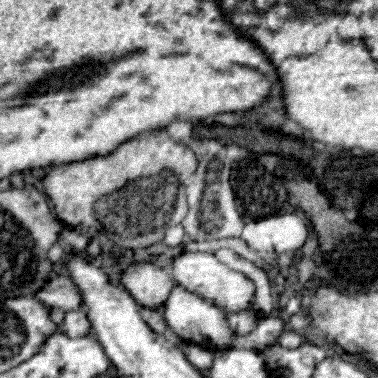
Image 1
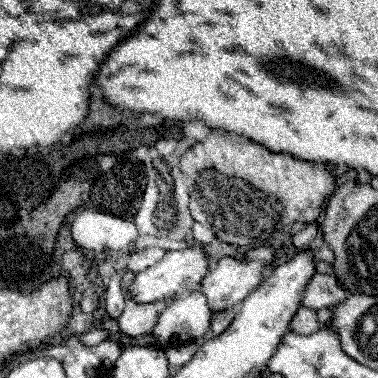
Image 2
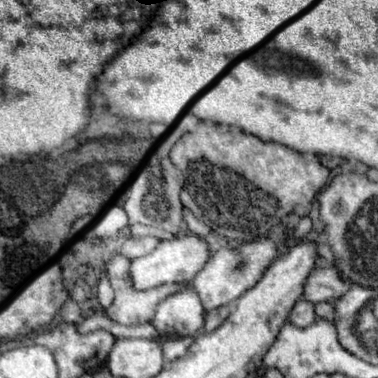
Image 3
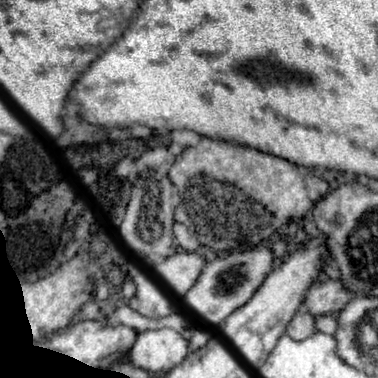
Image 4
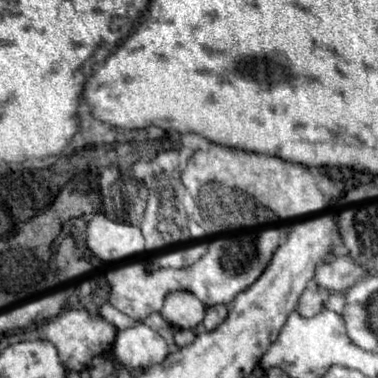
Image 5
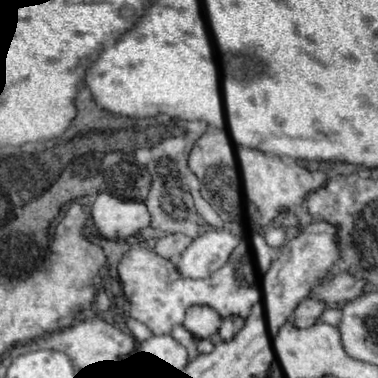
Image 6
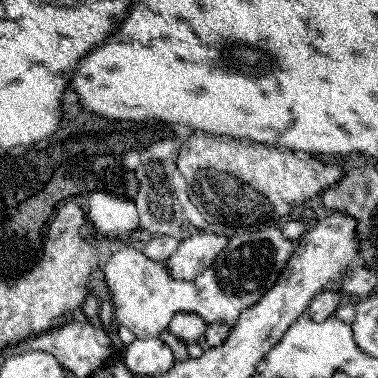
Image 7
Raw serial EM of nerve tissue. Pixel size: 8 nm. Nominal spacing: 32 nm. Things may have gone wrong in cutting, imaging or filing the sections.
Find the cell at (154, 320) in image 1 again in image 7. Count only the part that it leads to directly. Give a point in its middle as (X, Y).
(214, 338)

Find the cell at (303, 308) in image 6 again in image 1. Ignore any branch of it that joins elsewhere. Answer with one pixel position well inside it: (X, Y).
(75, 325)

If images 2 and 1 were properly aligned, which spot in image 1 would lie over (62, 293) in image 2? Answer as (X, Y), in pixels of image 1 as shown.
(315, 293)

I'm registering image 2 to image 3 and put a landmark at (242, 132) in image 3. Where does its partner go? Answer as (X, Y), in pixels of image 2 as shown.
(250, 141)

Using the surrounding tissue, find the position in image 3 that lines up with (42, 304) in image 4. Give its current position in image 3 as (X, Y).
(26, 299)

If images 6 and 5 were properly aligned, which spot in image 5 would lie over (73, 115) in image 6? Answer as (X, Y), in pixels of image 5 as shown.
(70, 131)

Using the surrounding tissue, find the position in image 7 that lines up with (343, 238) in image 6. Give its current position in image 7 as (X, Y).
(355, 235)

